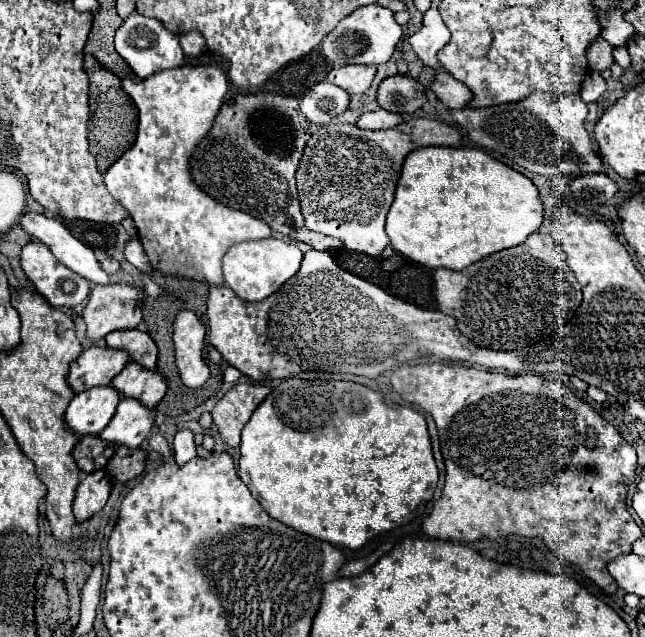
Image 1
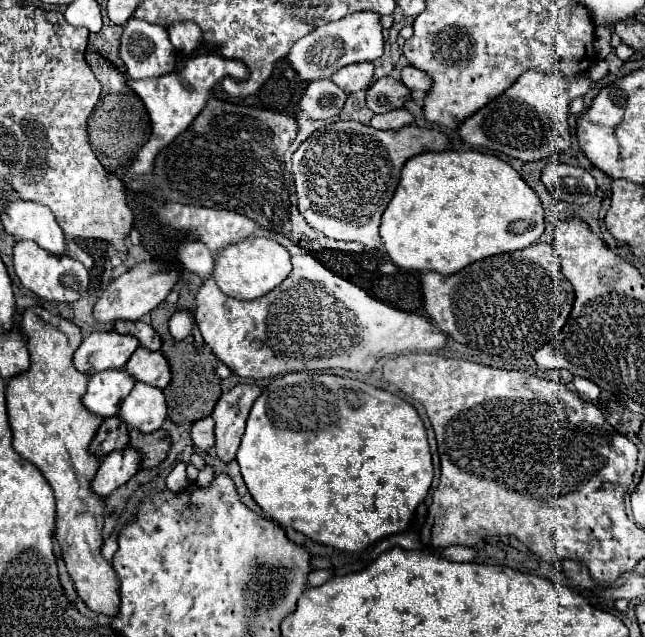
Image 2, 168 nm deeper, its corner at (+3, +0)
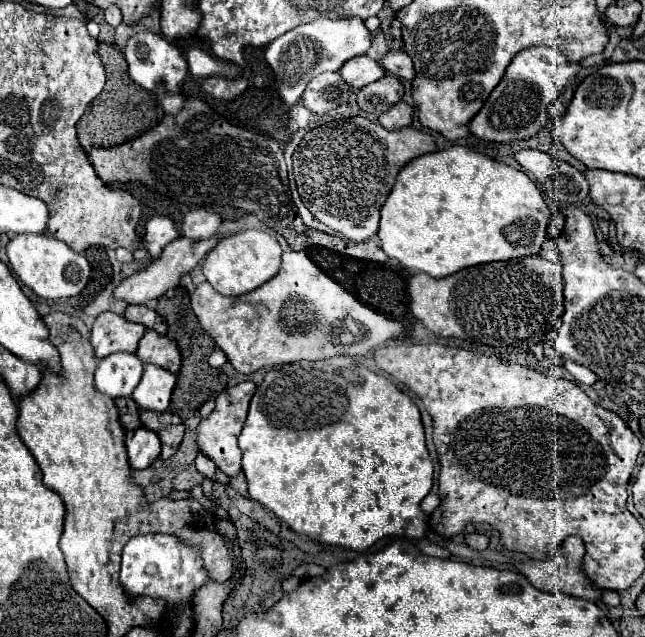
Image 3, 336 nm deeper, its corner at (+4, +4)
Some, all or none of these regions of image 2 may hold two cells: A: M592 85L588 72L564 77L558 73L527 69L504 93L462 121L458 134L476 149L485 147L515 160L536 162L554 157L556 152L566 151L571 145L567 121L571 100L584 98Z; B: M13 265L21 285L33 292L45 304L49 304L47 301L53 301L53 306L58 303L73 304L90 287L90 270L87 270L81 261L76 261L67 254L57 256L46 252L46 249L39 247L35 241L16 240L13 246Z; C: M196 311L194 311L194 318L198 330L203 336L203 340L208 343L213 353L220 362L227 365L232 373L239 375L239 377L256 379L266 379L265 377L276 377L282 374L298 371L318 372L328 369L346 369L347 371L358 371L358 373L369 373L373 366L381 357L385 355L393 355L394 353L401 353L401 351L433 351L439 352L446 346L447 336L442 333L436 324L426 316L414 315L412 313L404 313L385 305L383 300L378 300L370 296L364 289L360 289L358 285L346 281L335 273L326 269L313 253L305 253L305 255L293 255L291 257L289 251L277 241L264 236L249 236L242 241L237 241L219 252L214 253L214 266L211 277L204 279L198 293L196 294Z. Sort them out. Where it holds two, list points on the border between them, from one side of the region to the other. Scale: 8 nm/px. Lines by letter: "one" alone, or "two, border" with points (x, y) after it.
A: one
B: one
C: two, border (291, 257), (290, 273), (270, 291), (256, 298), (239, 299), (229, 296), (212, 277)

